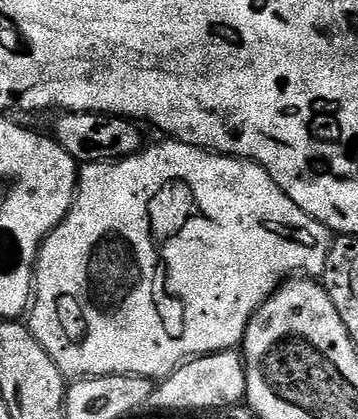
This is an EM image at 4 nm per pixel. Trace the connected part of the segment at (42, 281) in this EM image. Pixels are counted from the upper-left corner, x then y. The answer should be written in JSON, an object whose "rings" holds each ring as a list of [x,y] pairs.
{"rings":[[[161,139],[158,145],[142,148],[141,152],[136,153],[134,157],[128,157],[122,161],[100,161],[94,165],[86,165],[80,170],[79,180],[77,182],[77,198],[73,200],[73,206],[68,215],[59,223],[41,245],[41,254],[37,257],[37,272],[35,274],[35,300],[31,305],[31,312],[27,317],[27,324],[32,329],[35,339],[51,355],[51,359],[59,367],[59,371],[64,373],[66,378],[80,379],[83,377],[106,377],[107,375],[139,375],[150,379],[164,379],[176,369],[180,369],[186,361],[194,357],[202,357],[205,354],[221,353],[225,350],[236,350],[241,342],[245,340],[245,332],[249,326],[249,320],[252,319],[257,309],[265,302],[270,295],[276,291],[279,286],[294,275],[304,275],[309,279],[317,279],[324,274],[327,255],[331,248],[331,230],[325,225],[320,225],[314,217],[307,215],[303,207],[298,207],[286,193],[281,190],[279,183],[267,175],[267,171],[256,161],[245,161],[241,157],[225,157],[222,153],[211,153],[208,149],[200,149],[194,145],[188,145],[182,141],[172,139]]]}

